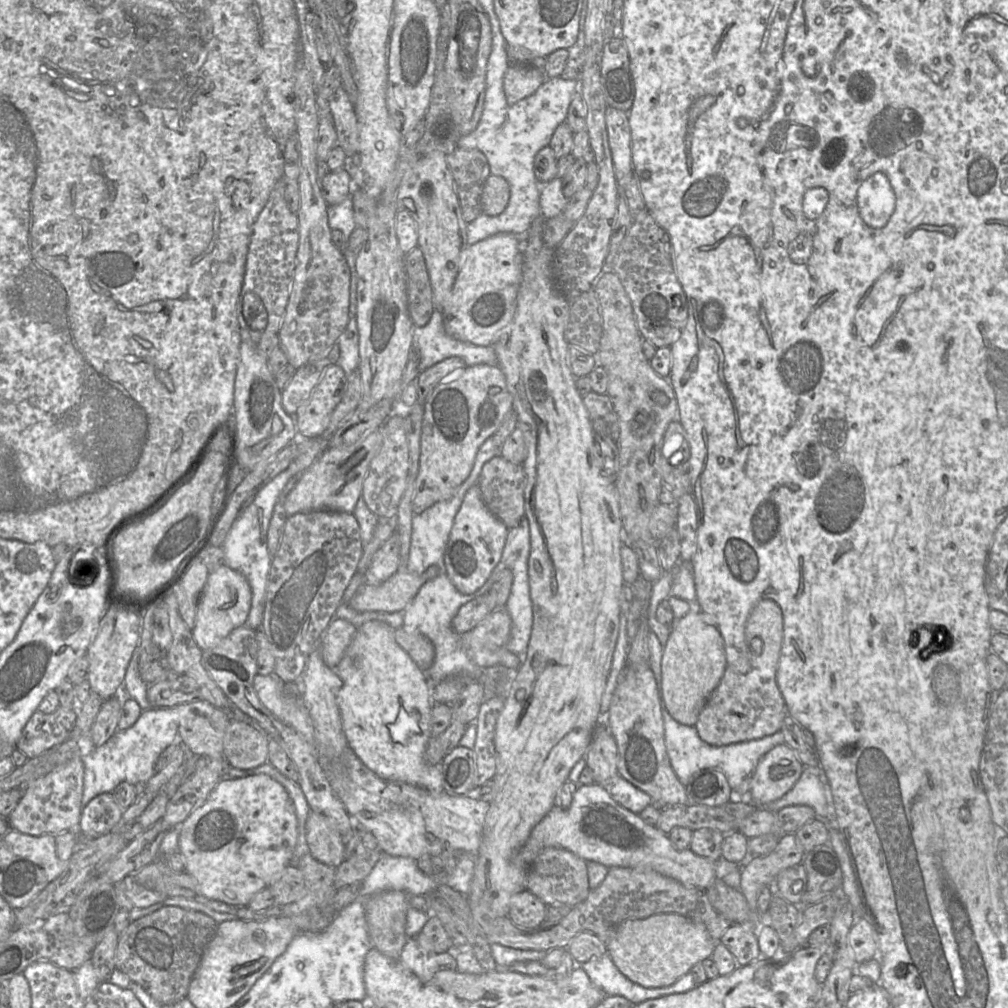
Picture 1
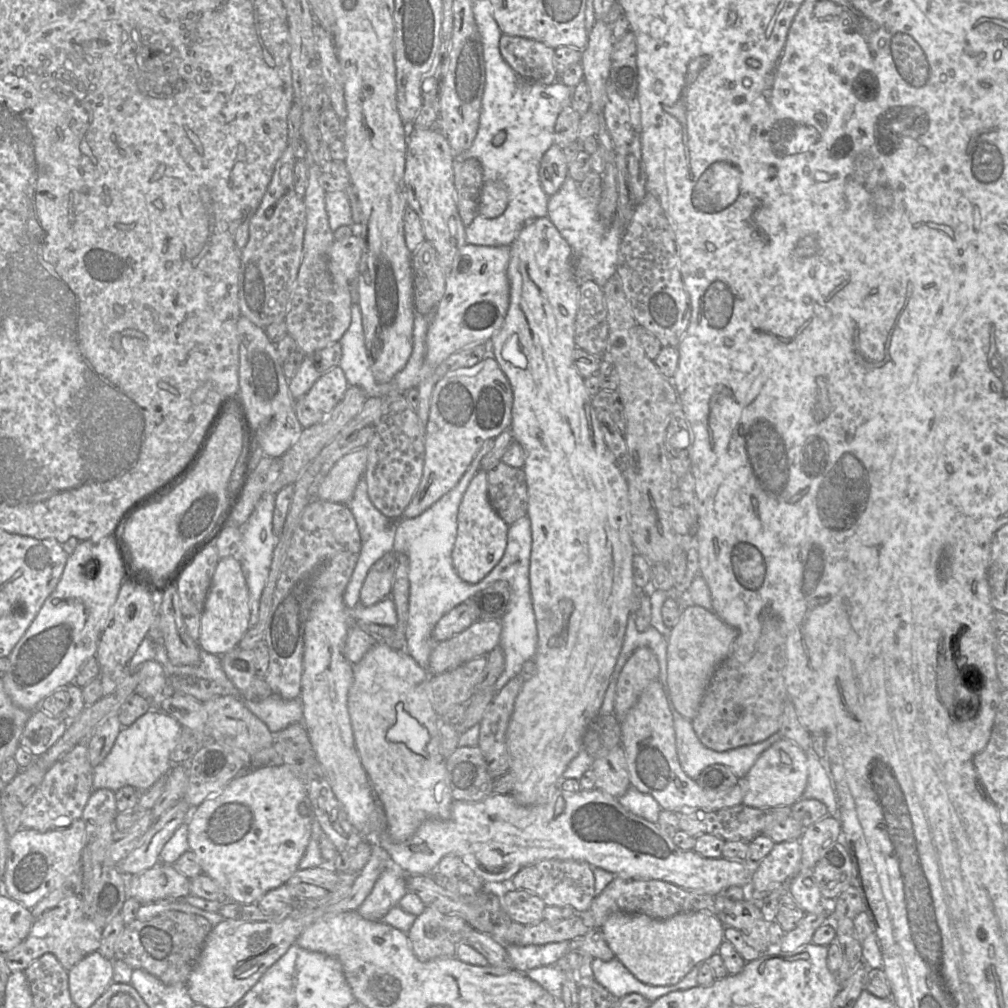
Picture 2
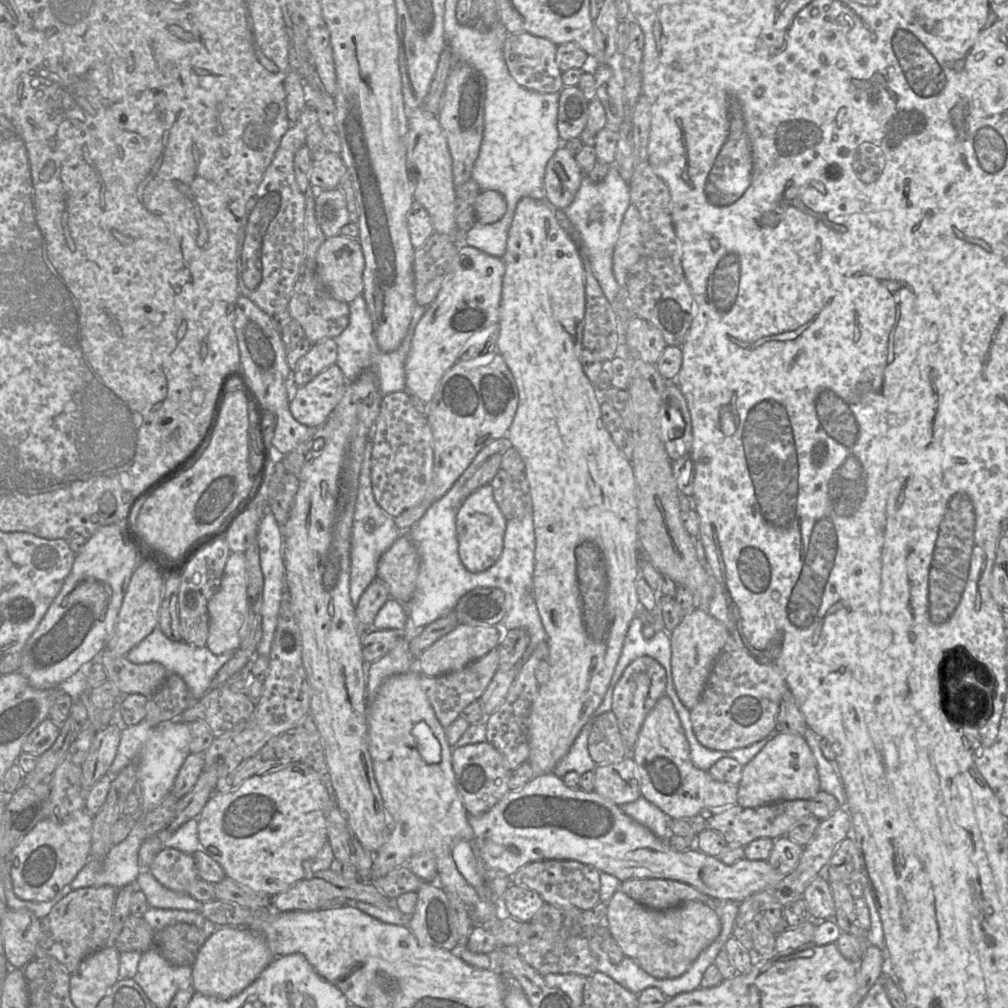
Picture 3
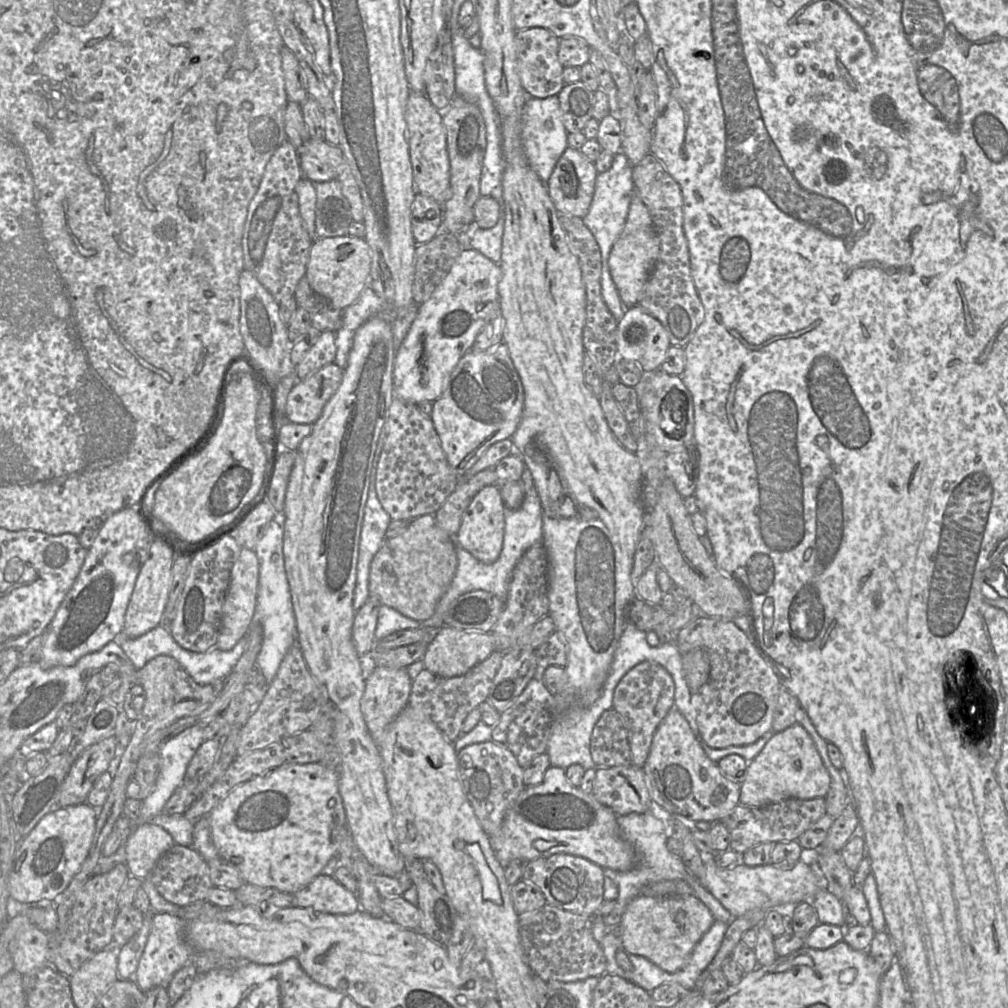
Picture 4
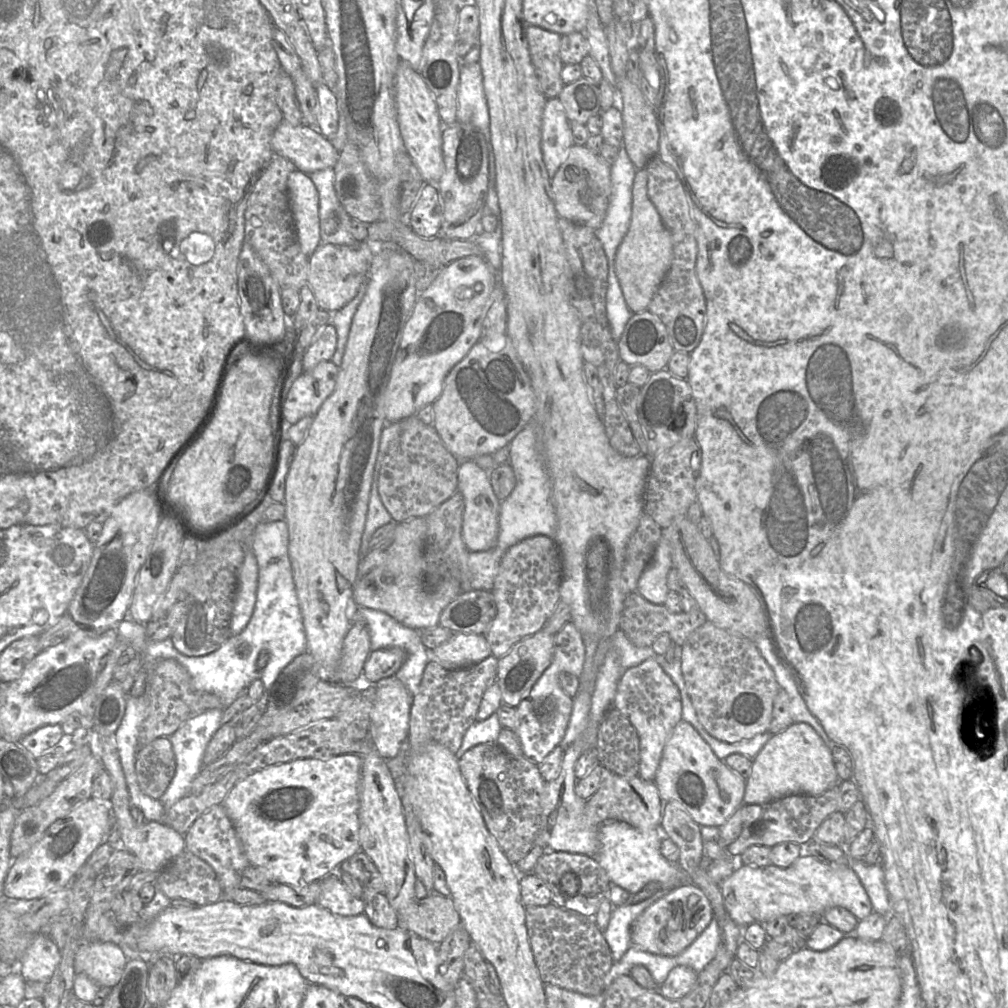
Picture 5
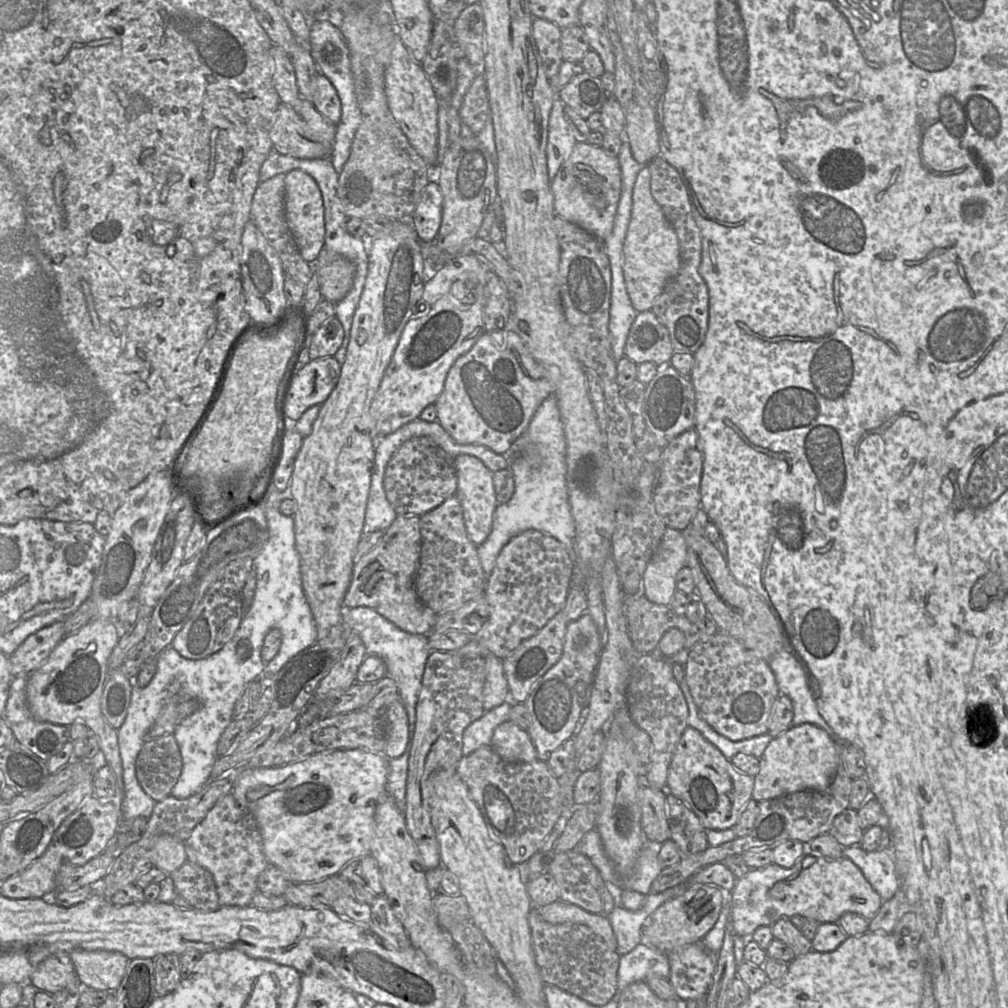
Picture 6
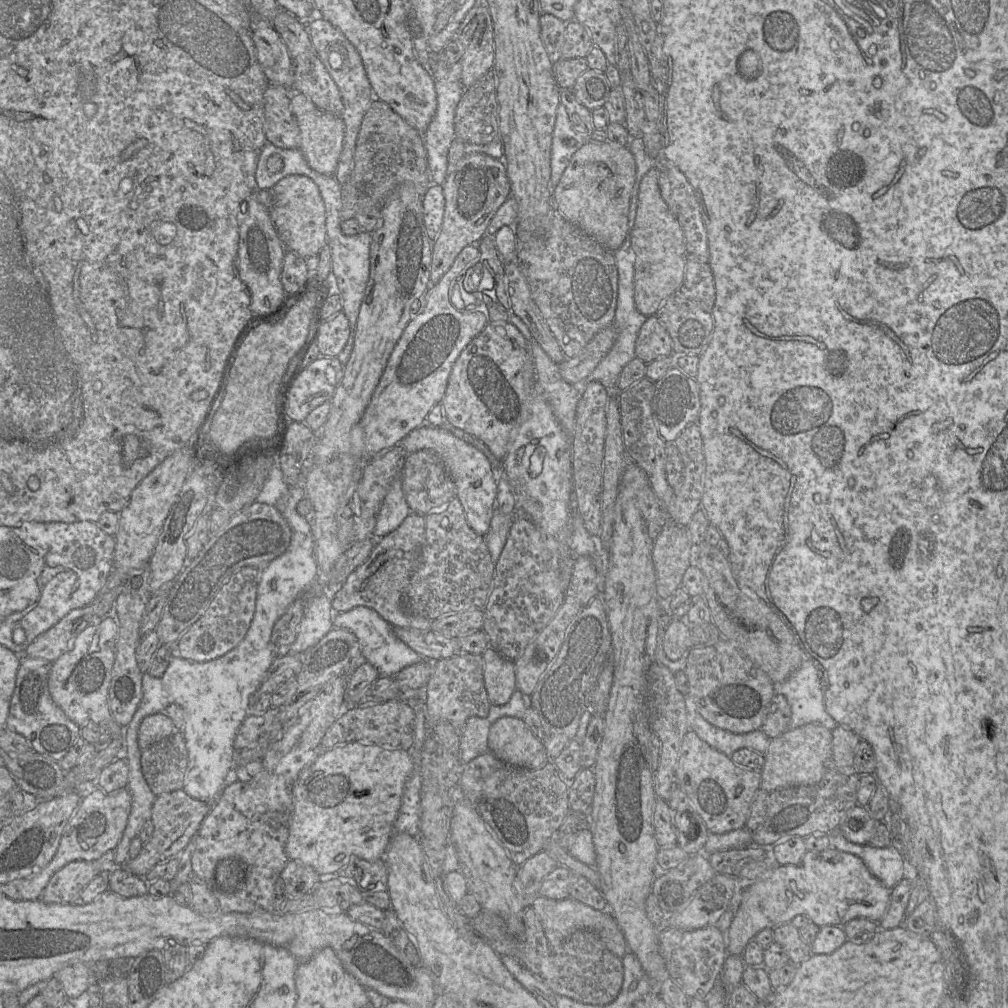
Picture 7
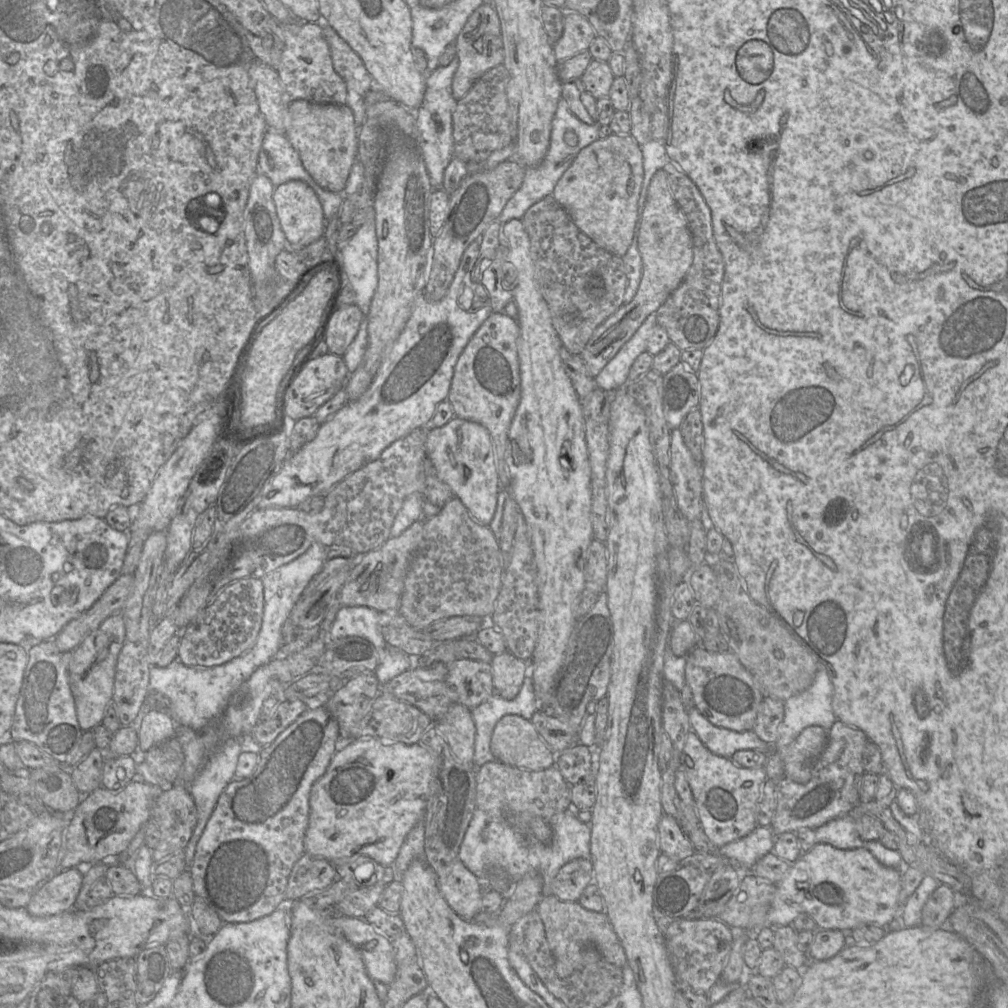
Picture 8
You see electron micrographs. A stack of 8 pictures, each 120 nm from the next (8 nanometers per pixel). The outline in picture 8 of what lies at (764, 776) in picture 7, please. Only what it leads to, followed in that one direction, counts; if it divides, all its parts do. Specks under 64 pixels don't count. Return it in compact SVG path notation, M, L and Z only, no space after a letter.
M821 726L805 728L788 746L776 750L784 764L785 778L807 783L812 776L812 763L824 749L828 731Z

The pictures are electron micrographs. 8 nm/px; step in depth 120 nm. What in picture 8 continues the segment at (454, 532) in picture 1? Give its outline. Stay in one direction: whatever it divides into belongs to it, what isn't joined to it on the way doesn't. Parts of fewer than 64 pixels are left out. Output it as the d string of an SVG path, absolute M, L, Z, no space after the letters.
M453 417L442 427L428 427L425 450L438 478L450 487L473 520L481 526L489 526L496 509L500 481L488 431L476 422Z

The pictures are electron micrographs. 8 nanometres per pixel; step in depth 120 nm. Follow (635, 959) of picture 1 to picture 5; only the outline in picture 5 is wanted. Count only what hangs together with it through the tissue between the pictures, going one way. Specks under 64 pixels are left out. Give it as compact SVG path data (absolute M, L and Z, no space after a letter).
M695 884L671 889L639 915L632 927L631 946L653 954L676 956L702 933L713 917L708 898Z

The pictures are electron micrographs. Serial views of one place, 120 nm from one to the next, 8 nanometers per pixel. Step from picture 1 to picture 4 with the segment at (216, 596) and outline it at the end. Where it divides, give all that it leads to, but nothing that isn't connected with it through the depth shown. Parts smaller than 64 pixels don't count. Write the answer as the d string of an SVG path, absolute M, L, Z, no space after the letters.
M241 548L230 571L230 584L222 607L221 625L215 647L230 650L244 637L252 623L256 608L259 580L259 563L253 549Z

